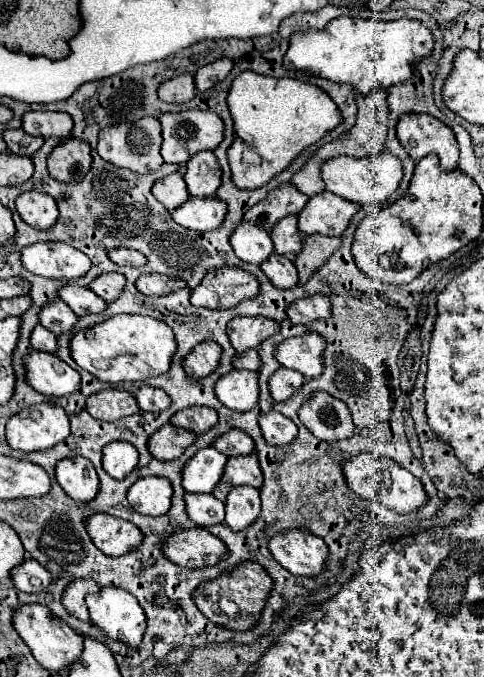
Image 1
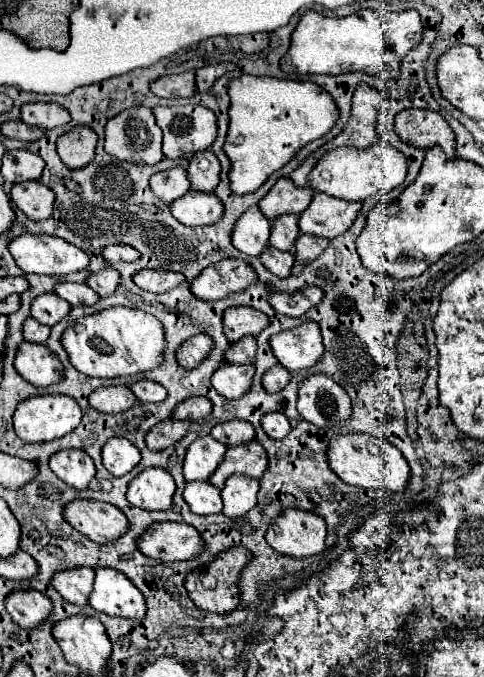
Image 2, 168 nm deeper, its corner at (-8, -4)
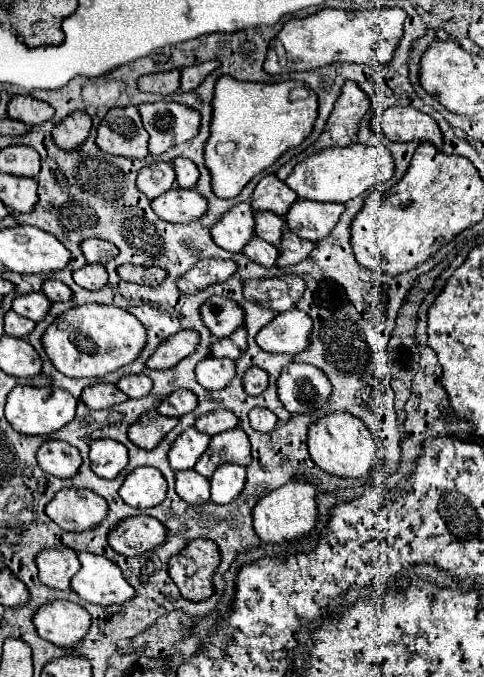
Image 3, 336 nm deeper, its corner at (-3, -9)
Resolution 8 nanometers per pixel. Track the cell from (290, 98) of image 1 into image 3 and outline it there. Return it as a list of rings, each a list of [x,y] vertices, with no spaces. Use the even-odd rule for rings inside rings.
[[[221,75],[215,83],[213,91],[213,119],[211,119],[211,135],[205,143],[205,165],[211,173],[211,189],[221,199],[231,199],[239,195],[239,191],[265,167],[277,161],[285,151],[297,147],[303,143],[303,139],[311,133],[313,123],[317,119],[317,95],[301,85],[299,81],[283,81],[283,83],[249,83],[249,81],[237,81],[229,75]],[[221,141],[233,141],[237,145],[235,153],[229,157],[221,157],[215,151],[215,145]]]

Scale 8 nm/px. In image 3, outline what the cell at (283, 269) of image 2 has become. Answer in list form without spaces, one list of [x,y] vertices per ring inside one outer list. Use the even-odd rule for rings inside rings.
[[[255,235],[255,237],[251,237],[251,241],[241,249],[241,253],[247,255],[251,261],[263,265],[263,267],[273,267],[279,251],[277,251],[271,243],[267,243],[267,241],[263,241],[263,239],[259,239],[259,237]]]

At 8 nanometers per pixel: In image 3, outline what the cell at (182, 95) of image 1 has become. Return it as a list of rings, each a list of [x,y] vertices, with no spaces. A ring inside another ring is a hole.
[[[167,71],[167,73],[153,73],[153,75],[143,75],[139,81],[139,89],[145,93],[161,93],[161,95],[171,95],[179,89],[179,71]]]

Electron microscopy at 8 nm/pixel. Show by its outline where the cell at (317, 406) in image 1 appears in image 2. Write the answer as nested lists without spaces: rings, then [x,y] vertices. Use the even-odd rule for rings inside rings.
[[[314,374],[300,384],[298,412],[320,428],[334,428],[352,416],[348,394],[332,378]]]

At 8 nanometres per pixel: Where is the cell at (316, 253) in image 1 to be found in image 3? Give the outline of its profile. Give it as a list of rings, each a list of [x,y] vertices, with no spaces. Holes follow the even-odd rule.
[[[283,231],[281,237],[281,247],[279,247],[279,257],[277,257],[277,265],[279,267],[289,267],[299,263],[301,259],[307,259],[307,255],[313,251],[315,243],[307,241],[307,239],[299,239],[295,233],[291,231]]]

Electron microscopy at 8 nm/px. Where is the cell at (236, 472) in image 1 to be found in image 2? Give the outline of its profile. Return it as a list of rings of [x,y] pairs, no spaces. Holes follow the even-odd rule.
[[[254,440],[248,446],[228,448],[228,454],[224,456],[220,470],[216,470],[216,474],[212,474],[210,482],[222,490],[224,482],[232,474],[242,474],[242,476],[250,476],[254,480],[260,480],[264,476],[266,468],[268,468],[266,450],[260,444],[256,444],[256,440]]]

